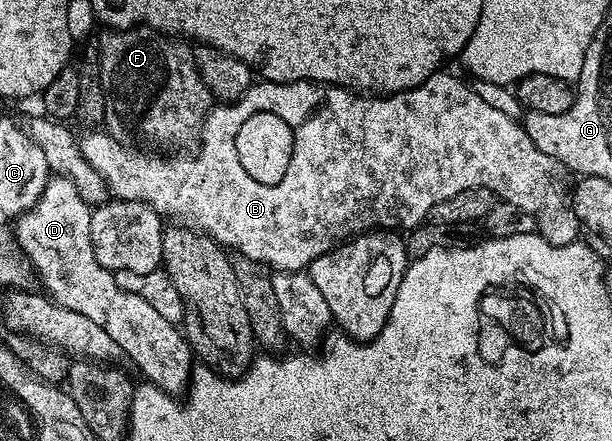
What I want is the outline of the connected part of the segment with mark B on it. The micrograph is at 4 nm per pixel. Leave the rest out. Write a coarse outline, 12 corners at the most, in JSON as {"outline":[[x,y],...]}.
{"outline":[[446,71],[258,80],[194,157],[81,154],[274,271],[468,188],[555,242],[570,170]]}

